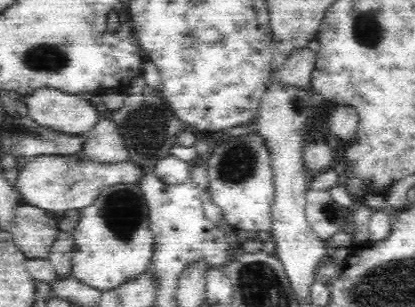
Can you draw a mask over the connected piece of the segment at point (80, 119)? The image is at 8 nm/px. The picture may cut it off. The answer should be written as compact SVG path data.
M41 87L41 92L33 91L21 100L27 106L27 116L34 122L52 130L88 132L97 122L100 107L91 105L89 100L67 92L57 92L55 88Z

